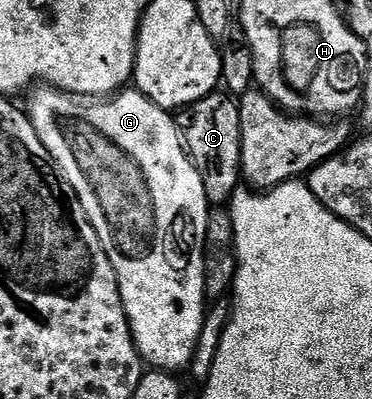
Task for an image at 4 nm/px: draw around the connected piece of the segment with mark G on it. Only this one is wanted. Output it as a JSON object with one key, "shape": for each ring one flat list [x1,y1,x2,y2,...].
{"shape":[[53,87,35,88,29,97,24,109,32,127,36,127,40,143,44,143,58,164,69,192,80,199,116,271,124,311,143,362,163,371,185,370,200,339,202,319,208,308,202,241,212,206,206,198,200,171,196,171,184,148,177,120,133,87,105,99,64,93]]}

